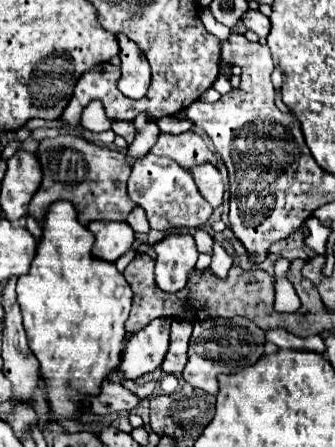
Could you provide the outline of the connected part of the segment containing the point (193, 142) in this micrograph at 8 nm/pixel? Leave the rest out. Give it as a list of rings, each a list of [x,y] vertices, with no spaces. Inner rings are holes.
[[[187,131],[181,135],[159,133],[159,141],[151,149],[151,153],[171,157],[185,169],[191,169],[203,162],[209,162],[215,166],[218,161],[215,153],[205,145],[205,141],[193,131]]]

